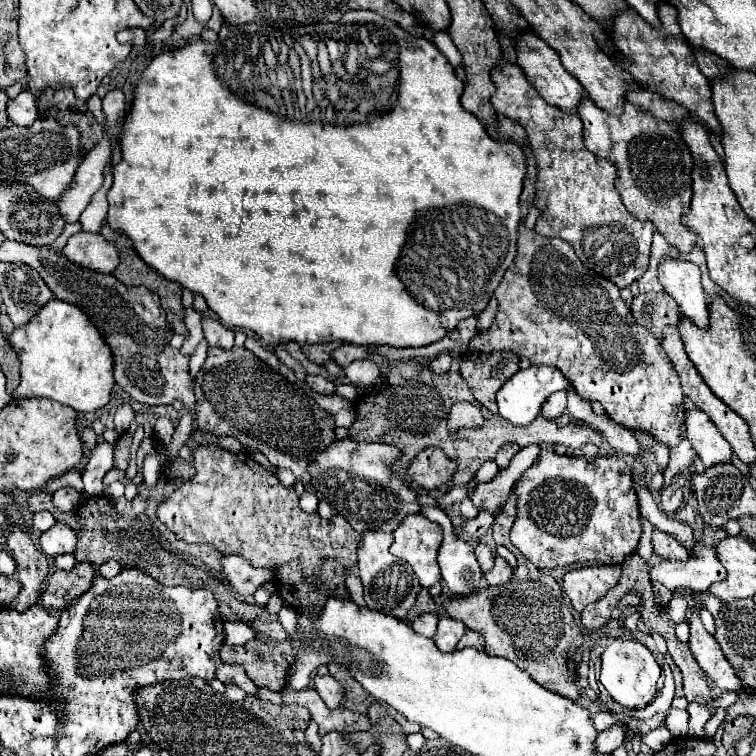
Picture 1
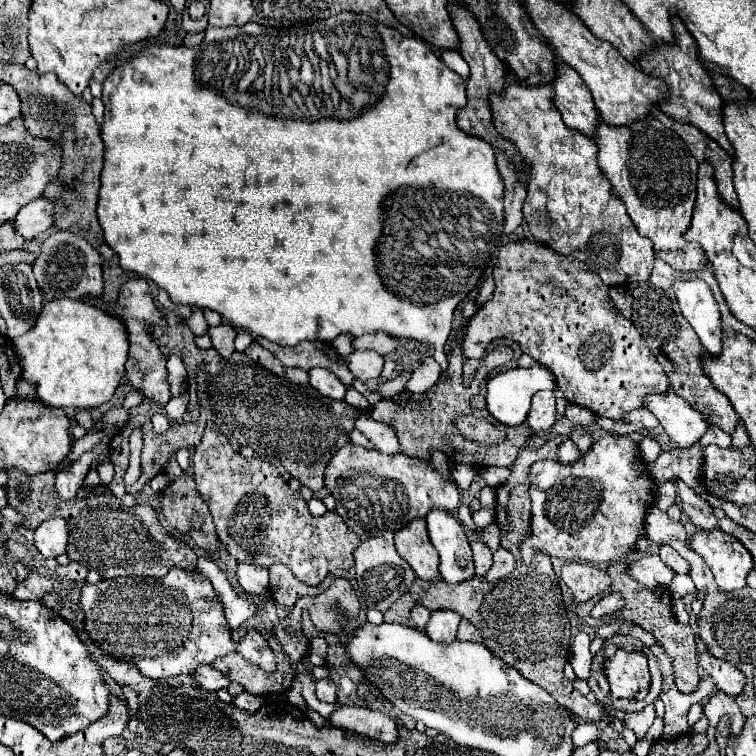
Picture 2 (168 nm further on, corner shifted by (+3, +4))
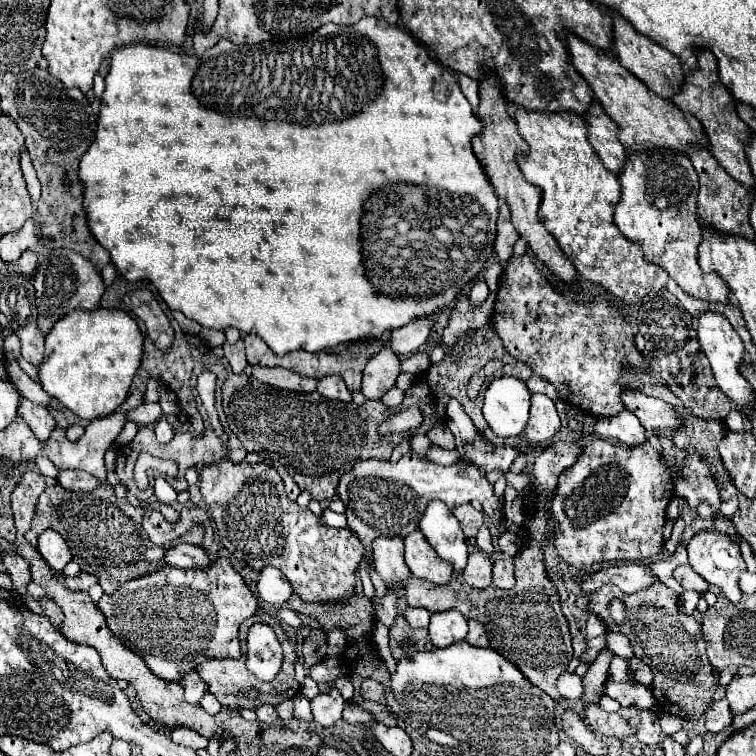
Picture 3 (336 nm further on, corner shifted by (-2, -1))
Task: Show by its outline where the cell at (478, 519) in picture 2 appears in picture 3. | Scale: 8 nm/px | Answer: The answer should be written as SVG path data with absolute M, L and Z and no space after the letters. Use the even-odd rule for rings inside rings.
M484 523L484 525L480 527L480 531L478 531L478 535L476 535L476 543L478 543L478 547L480 547L484 553L488 553L488 555L494 553L494 545L492 545L492 535L490 535L488 523Z

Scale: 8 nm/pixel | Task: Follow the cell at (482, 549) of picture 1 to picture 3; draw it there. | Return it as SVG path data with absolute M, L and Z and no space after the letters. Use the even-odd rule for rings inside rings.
M474 549L470 553L468 565L464 569L464 581L466 585L476 589L484 589L492 585L492 559L484 551Z

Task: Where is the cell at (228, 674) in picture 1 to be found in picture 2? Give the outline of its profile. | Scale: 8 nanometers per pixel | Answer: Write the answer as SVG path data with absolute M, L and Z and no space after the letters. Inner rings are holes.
M199 666L193 672L193 678L199 688L209 690L209 692L217 692L229 684L229 678L225 678L225 674L221 674L221 672L213 670L213 666Z

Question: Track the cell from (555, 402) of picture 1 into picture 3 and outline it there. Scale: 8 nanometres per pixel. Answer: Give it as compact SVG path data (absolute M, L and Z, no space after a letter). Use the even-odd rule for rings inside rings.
M532 395L530 421L526 425L526 437L530 443L552 441L552 437L560 431L560 417L556 413L554 401L546 395Z

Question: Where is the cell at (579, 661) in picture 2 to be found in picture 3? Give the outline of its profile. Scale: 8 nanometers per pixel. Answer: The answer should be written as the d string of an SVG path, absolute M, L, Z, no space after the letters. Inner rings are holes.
M606 685L604 695L616 699L622 707L650 709L656 703L656 697L644 685Z

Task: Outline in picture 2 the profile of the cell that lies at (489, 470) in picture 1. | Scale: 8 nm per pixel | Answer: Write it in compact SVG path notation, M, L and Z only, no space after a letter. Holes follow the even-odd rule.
M483 468L483 470L479 472L479 476L485 478L485 482L487 482L489 486L501 486L501 484L507 480L509 474L511 474L509 468Z

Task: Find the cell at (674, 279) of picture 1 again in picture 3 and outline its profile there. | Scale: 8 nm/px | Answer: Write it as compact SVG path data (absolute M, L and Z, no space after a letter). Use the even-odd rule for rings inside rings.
M702 311L698 317L698 329L696 331L698 331L698 341L702 345L702 351L710 359L710 367L714 371L718 387L736 403L738 411L742 413L754 401L754 393L750 389L750 383L740 375L740 365L744 363L742 339L734 331L734 327L730 327L730 321L722 313L716 313L716 311Z

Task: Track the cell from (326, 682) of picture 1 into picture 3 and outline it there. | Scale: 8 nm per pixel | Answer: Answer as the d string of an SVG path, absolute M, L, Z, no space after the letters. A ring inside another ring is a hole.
M330 689L326 693L320 693L310 703L312 703L314 721L320 723L322 727L330 727L330 725L334 725L342 717L344 699L342 699L338 689Z

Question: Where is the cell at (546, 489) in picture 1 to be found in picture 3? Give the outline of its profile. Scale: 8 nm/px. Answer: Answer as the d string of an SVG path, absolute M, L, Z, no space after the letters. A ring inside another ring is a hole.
M592 439L586 443L582 457L558 477L556 495L550 503L550 513L556 523L554 547L568 565L580 569L596 563L614 565L616 561L654 559L664 549L662 527L666 523L666 505L672 495L672 473L664 467L658 451L654 451L648 441L630 449L616 441Z

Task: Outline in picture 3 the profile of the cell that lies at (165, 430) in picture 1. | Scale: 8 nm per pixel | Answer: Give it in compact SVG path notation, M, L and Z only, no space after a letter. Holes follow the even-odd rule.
M160 419L160 421L156 421L156 425L154 425L154 431L156 431L156 439L160 441L160 443L168 443L170 439L172 439L172 435L174 435L174 429L172 429L172 425L168 423L168 419Z

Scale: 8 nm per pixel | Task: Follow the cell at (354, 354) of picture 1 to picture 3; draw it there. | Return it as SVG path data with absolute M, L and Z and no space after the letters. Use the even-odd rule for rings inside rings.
M436 315L428 319L416 319L400 329L394 329L390 333L390 339L384 343L384 347L390 347L396 355L412 355L428 339L428 333L434 323L436 323Z

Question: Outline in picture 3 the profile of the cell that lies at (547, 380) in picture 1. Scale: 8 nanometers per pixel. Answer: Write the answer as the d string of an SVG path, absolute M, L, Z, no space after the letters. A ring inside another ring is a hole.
M516 377L494 379L484 395L484 419L498 437L518 437L528 423L530 397L526 383Z

